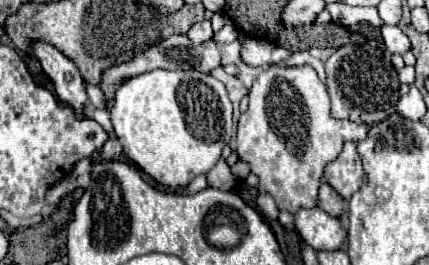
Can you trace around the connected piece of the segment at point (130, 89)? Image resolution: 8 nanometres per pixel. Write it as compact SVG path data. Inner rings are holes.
M152 70L130 78L116 92L114 108L110 110L110 120L116 130L124 154L136 162L150 178L162 186L184 188L200 174L206 174L220 158L224 144L232 136L232 102L220 80L204 72L184 72L184 70Z

